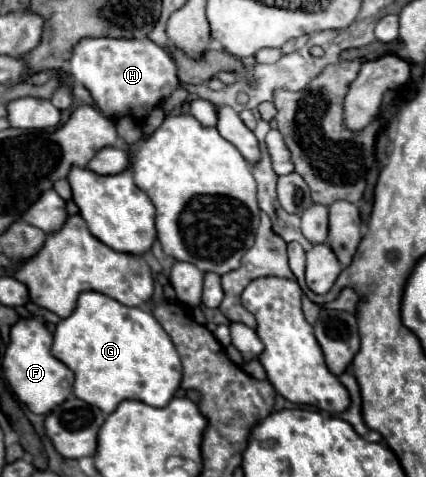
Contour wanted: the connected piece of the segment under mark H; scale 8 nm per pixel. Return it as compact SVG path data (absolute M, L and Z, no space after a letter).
M85 38L71 54L69 74L81 82L97 102L101 114L121 118L129 114L139 124L147 114L179 86L177 68L171 56L151 40L123 40L123 38Z

